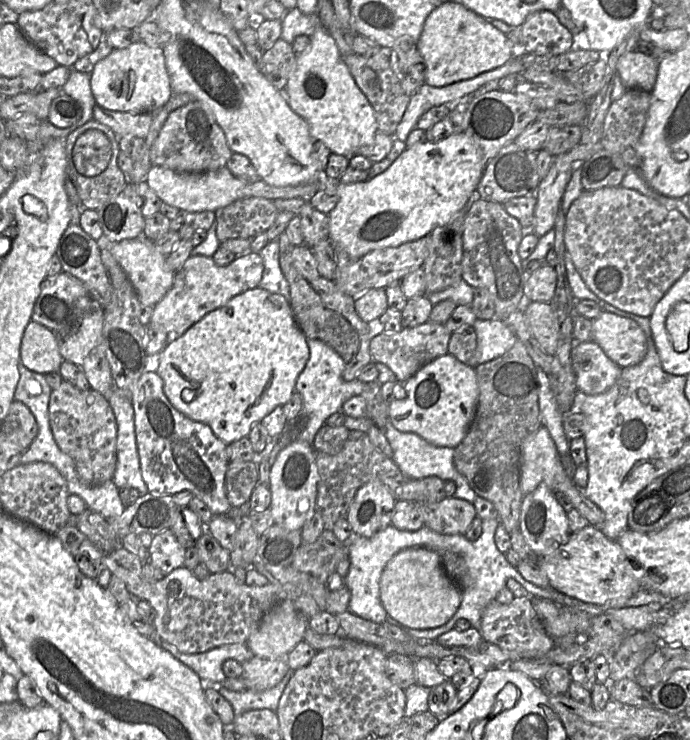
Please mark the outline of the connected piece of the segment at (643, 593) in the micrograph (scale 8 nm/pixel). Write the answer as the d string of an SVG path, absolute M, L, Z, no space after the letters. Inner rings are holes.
M498 516L484 518L482 522L482 534L475 541L470 541L466 538L465 535L461 534L446 535L438 533L438 536L434 535L434 537L430 537L430 540L432 541L430 541L430 548L428 549L434 551L451 551L453 553L456 553L464 559L468 567L468 575L466 576L466 587L461 589L461 604L454 616L447 623L431 629L413 629L406 627L388 614L386 622L403 629L412 639L418 640L435 641L438 636L453 629L456 622L461 618L468 620L471 624L471 627L481 632L481 619L484 609L493 600L495 600L499 591L506 586L506 582L511 578L520 583L531 595L535 597L550 599L558 605L568 607L575 611L584 611L591 616L601 614L605 610L610 608L639 607L643 605L648 605L650 603L657 603L664 606L668 605L672 601L671 598L661 593L641 589L629 599L614 599L607 602L606 605L597 605L583 602L579 599L562 594L554 589L541 588L523 578L523 576L517 571L517 568L507 560L505 554L497 548L495 543L495 532L499 524L500 520Z

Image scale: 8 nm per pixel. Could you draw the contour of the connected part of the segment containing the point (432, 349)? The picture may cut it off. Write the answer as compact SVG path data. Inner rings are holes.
M427 321L415 327L404 327L397 333L381 333L372 337L370 352L374 363L379 362L385 364L395 374L397 381L404 383L430 361L448 354L448 344L451 334L445 324Z

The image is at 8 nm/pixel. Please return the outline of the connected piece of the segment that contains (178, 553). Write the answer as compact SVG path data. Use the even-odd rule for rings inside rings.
M172 529L154 535L148 551L150 563L165 576L184 566L186 548L180 544Z

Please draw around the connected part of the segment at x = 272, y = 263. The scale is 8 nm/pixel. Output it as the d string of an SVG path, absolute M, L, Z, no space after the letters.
M272 240L262 250L264 271L259 287L272 293L281 294L288 301L290 299L290 286L285 278L279 261L279 240Z

